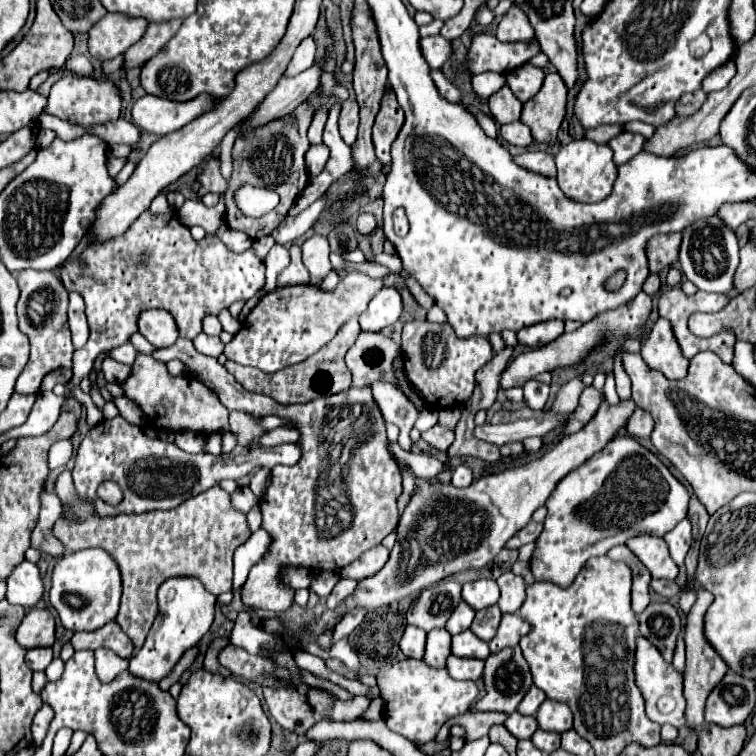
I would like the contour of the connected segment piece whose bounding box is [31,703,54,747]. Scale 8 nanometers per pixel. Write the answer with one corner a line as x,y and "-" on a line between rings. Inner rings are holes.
43,703
42,707
34,716
31,726
33,744
35,747
42,745
46,736
46,730
48,730
48,724
50,724
53,717
53,709
48,704

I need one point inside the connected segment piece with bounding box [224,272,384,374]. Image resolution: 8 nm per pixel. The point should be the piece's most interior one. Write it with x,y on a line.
289,324

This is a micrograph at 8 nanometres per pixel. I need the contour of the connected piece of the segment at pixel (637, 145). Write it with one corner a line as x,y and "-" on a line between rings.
618,134
616,138
612,138
612,140
608,142
608,146
610,146
612,152
614,152
614,162
616,162
616,166
628,162
628,160
634,158
638,152
642,152
642,144
644,144
644,142
646,142
646,138
640,136
640,134

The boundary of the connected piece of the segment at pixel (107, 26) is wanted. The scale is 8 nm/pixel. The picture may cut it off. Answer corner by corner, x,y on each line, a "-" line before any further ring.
108,12
90,30
90,54
96,60
110,60
118,54
124,54
134,42
144,36
146,26
146,18
134,18
122,12

